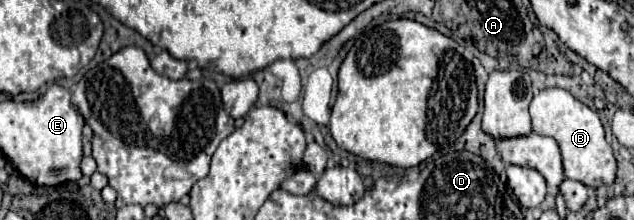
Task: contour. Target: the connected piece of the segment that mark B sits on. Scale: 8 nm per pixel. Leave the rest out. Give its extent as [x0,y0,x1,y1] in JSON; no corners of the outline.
[529,87,615,187]

